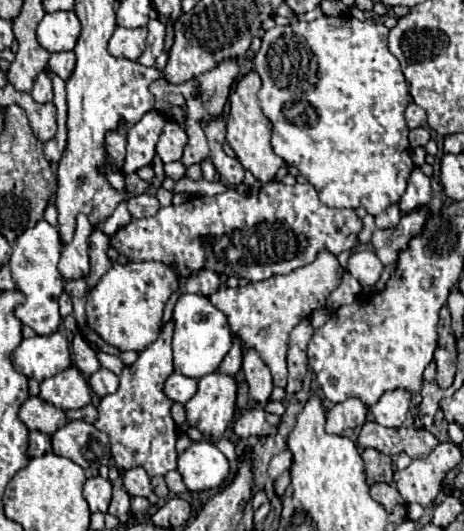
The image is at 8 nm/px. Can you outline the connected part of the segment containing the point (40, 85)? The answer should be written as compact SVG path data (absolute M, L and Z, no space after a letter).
M40 73L36 77L36 83L34 83L34 89L30 93L34 97L36 103L48 103L52 101L54 93L52 93L52 81L46 77L46 73Z

